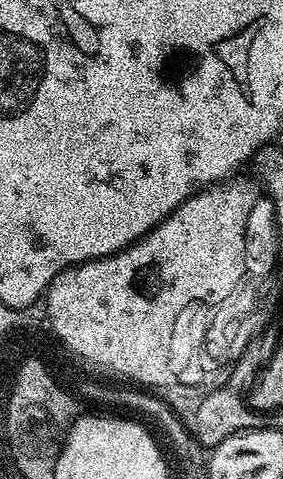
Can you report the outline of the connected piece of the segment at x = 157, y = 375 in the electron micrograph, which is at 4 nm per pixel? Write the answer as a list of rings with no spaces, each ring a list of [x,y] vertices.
[[[234,175],[194,193],[173,213],[163,218],[154,229],[150,229],[138,241],[128,245],[125,249],[120,249],[118,253],[64,269],[51,282],[43,297],[43,306],[45,305],[46,311],[49,312],[49,325],[53,328],[52,336],[63,343],[69,342],[69,345],[72,345],[73,349],[77,349],[78,353],[83,353],[85,357],[92,358],[93,361],[101,362],[101,365],[108,365],[109,368],[116,369],[117,372],[127,373],[131,377],[141,377],[142,381],[165,381],[165,373],[169,373],[169,365],[165,365],[165,353],[169,353],[169,333],[173,325],[173,317],[177,317],[177,312],[194,299],[218,301],[220,297],[232,298],[238,292],[233,281],[237,281],[237,276],[241,273],[241,229],[247,229],[248,213],[259,198],[259,191],[256,187],[247,178],[241,176]]]

